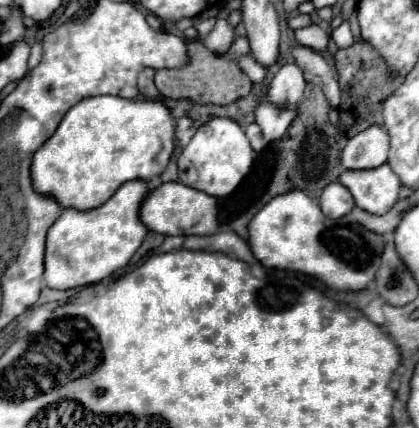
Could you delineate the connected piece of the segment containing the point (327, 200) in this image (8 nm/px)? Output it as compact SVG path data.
M332 181L330 185L324 187L320 195L320 207L324 215L328 215L330 219L338 219L352 211L354 199L352 199L352 193L340 181Z

